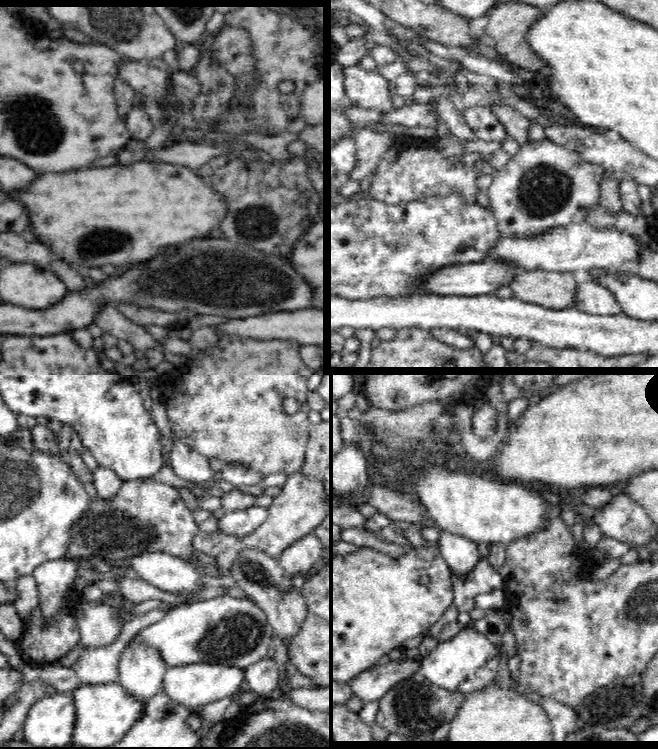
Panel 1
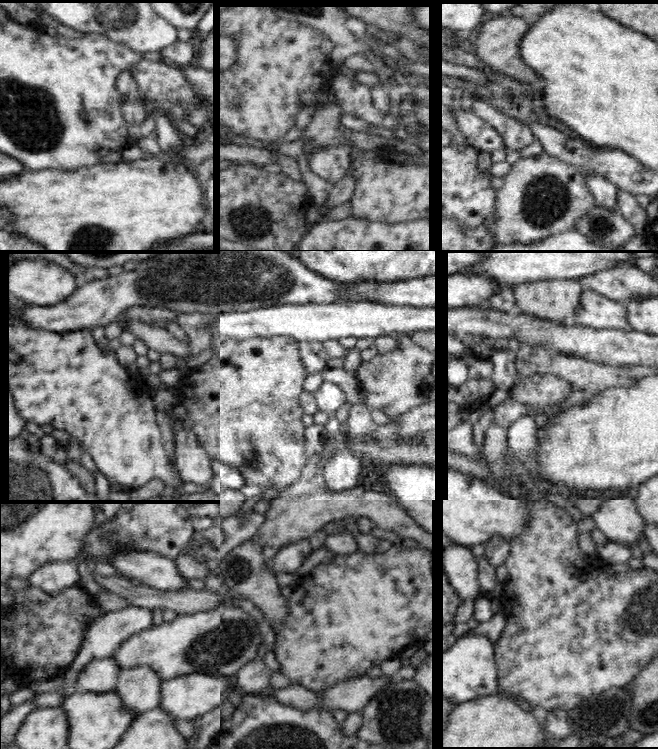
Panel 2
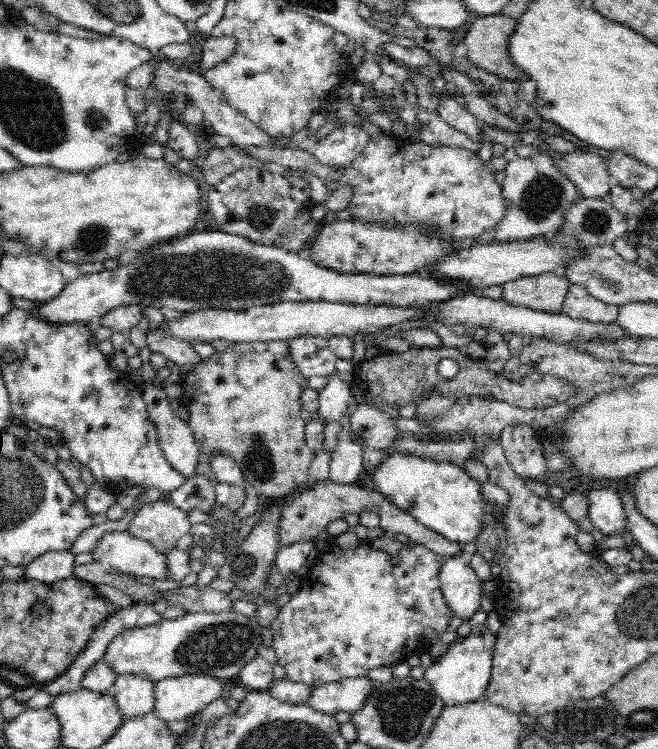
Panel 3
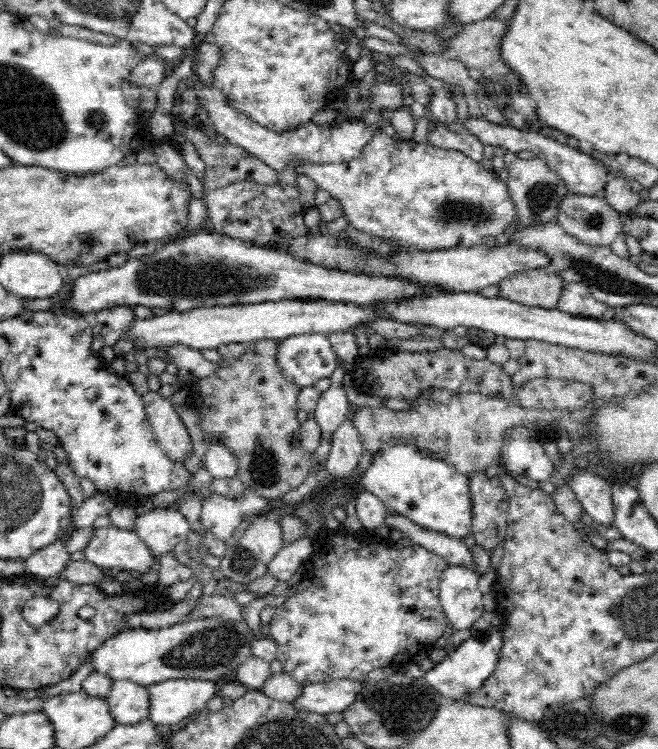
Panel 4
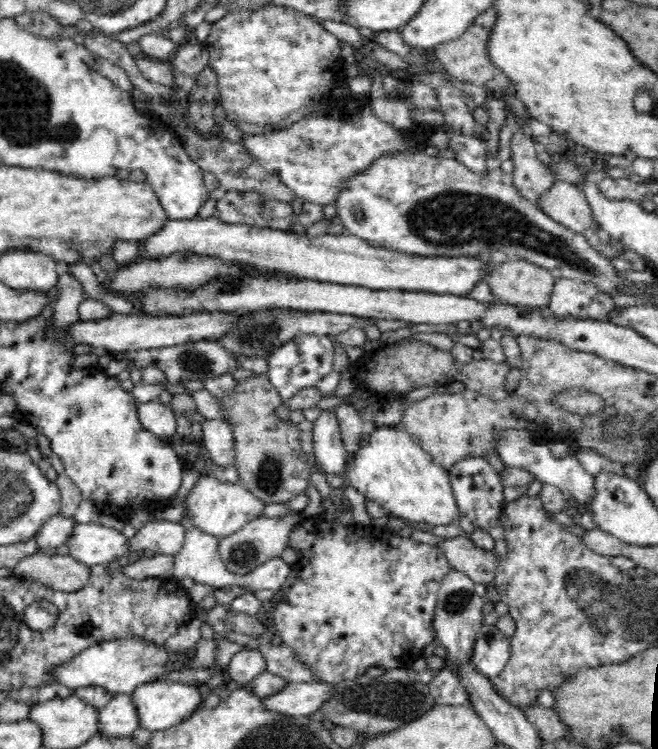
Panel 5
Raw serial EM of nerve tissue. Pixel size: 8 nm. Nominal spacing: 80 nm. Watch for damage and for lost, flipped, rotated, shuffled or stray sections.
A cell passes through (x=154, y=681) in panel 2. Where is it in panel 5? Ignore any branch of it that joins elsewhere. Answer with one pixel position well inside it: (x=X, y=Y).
(x=118, y=719)

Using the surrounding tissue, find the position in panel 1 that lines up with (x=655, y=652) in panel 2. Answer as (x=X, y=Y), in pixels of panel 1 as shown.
(x=654, y=645)

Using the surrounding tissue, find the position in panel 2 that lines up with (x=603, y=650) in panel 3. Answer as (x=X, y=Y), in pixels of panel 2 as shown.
(x=607, y=648)

